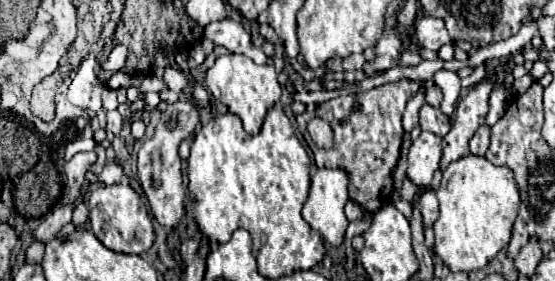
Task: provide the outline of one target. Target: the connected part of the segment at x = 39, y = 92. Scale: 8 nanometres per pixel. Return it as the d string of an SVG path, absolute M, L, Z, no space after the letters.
M58 60L58 68L56 68L54 74L46 76L46 78L44 78L44 80L42 80L34 90L32 90L32 98L30 98L30 110L32 110L32 114L34 114L34 116L38 116L38 118L42 118L44 122L50 122L50 120L54 118L54 94L56 94L56 88L60 86L66 73L71 72L63 72L63 70L60 70L59 61L60 60Z

